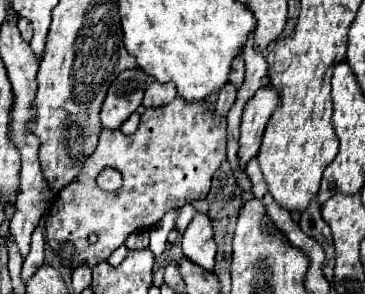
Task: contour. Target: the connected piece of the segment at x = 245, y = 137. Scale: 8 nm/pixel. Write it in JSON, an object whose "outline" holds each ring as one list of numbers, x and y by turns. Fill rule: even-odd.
{"outline":[[266,84,256,90,256,94,246,102,242,124,240,124,240,166,244,168,250,158,258,154,262,132,272,116,272,112,278,108,280,92,278,88]]}

